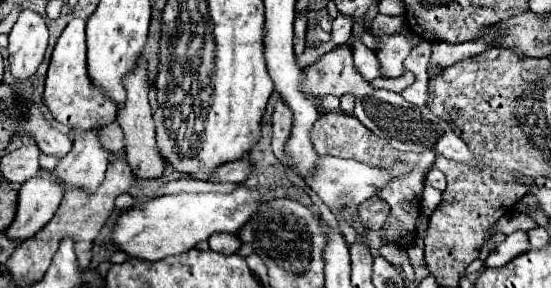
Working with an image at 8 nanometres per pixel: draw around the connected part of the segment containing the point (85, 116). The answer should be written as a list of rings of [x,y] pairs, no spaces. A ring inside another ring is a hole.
[[[72,18],[70,24],[64,28],[52,52],[44,88],[44,104],[50,108],[56,120],[70,128],[92,128],[96,124],[108,126],[116,120],[116,104],[110,98],[106,98],[104,92],[98,86],[94,86],[94,82],[88,76],[84,24],[84,18]]]

